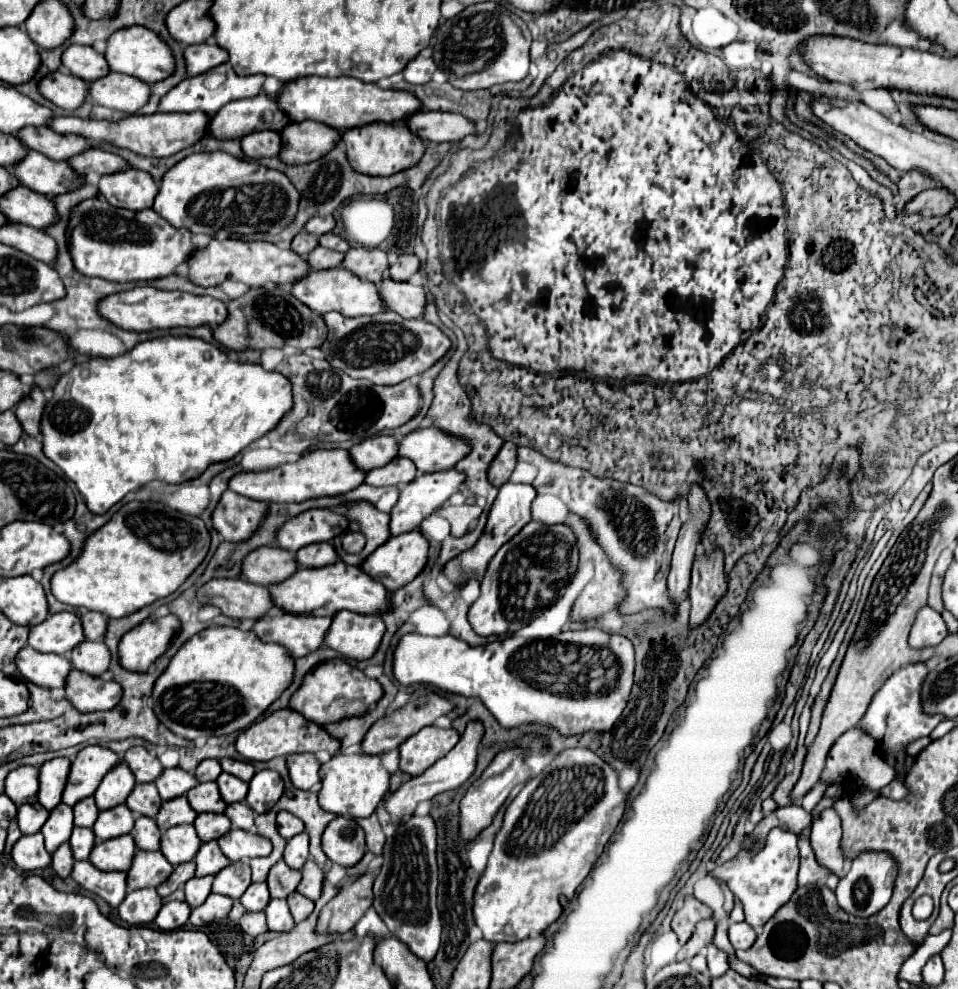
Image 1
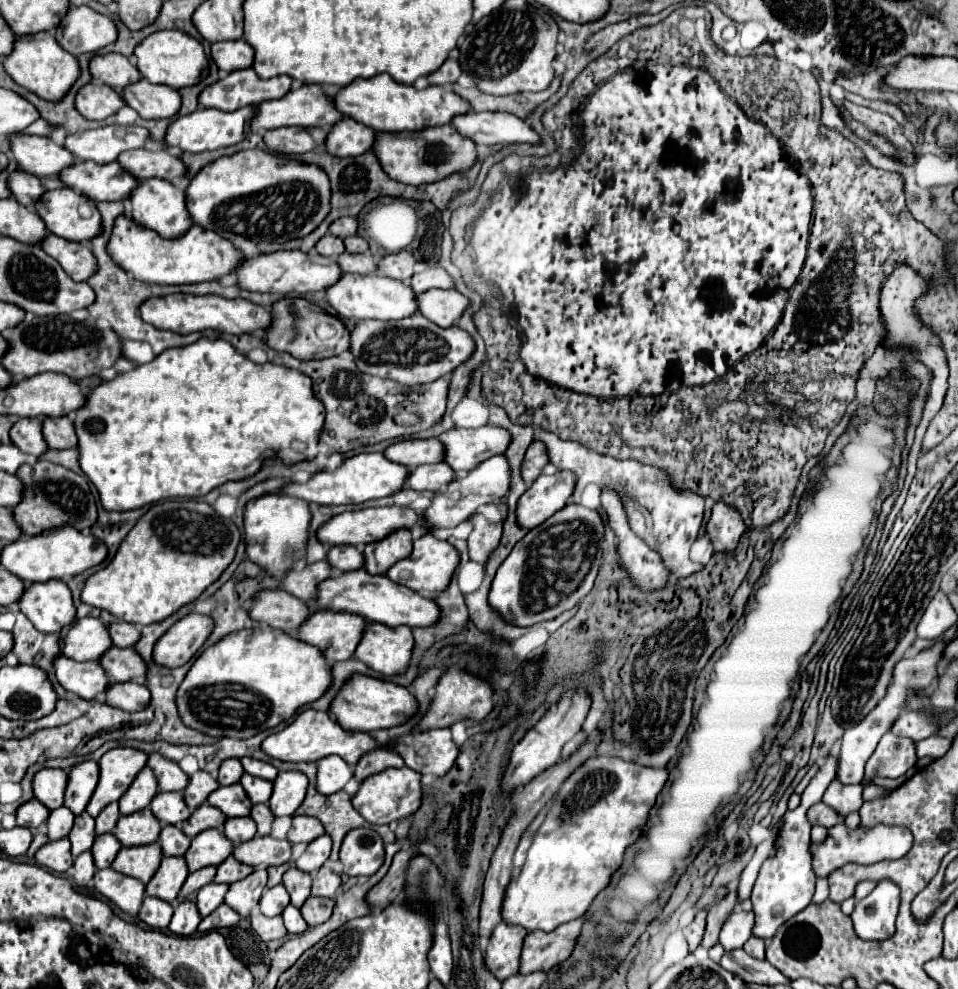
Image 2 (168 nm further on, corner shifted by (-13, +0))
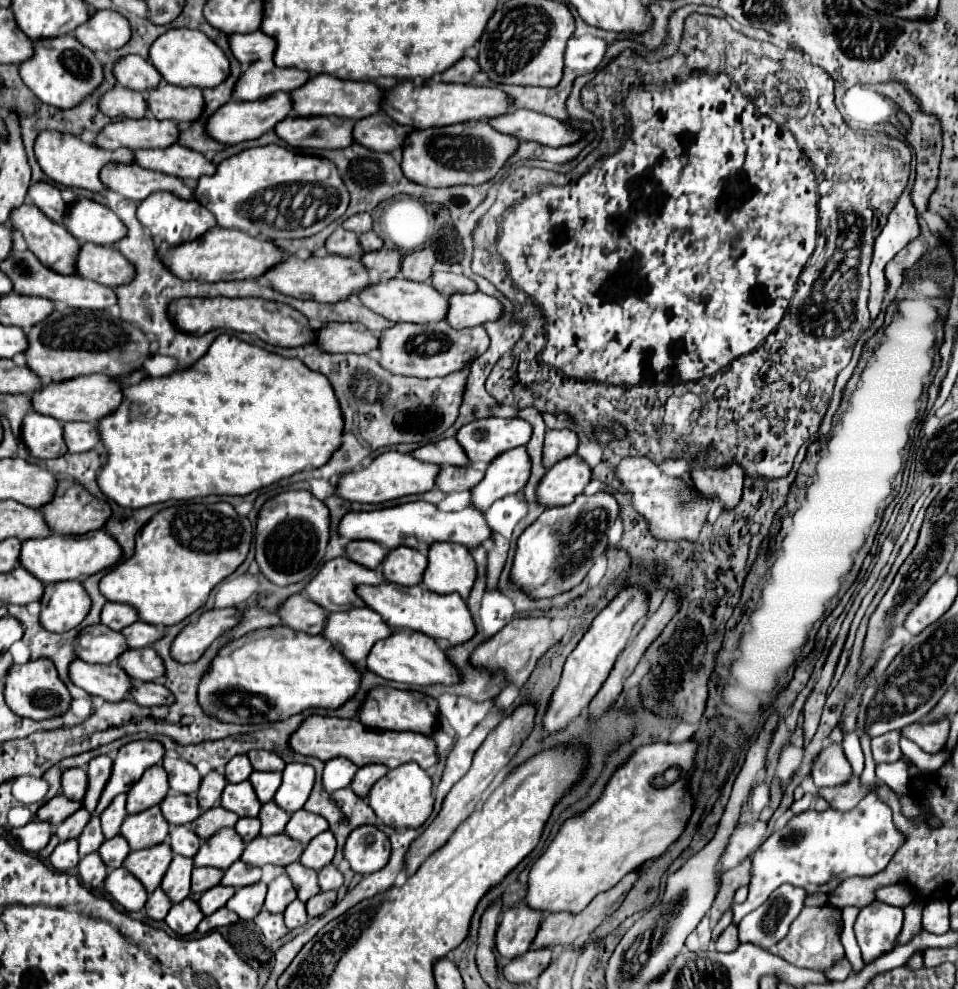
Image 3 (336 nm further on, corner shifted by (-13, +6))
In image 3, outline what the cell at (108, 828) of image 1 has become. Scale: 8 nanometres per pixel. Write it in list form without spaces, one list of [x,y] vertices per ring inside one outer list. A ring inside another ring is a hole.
[[[154,806],[150,810],[144,810],[142,814],[128,816],[122,824],[120,834],[128,840],[132,850],[144,850],[144,848],[162,844],[168,834],[166,828],[168,826],[160,806]]]

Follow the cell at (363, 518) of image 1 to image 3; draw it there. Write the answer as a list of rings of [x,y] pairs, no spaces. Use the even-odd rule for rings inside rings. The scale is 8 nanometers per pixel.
[[[402,546],[398,550],[390,550],[388,558],[382,562],[382,572],[388,582],[400,586],[418,586],[422,582],[426,564],[428,560],[422,552]]]

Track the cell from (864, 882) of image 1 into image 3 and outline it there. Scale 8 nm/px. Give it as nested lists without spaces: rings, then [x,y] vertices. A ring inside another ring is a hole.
[[[874,900],[872,904],[860,910],[858,920],[854,924],[854,934],[858,946],[862,948],[864,964],[870,964],[872,960],[896,948],[898,936],[902,932],[902,922],[902,908],[884,904],[880,900]]]

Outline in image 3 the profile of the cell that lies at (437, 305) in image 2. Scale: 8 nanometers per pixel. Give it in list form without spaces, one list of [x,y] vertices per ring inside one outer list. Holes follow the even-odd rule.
[[[474,292],[474,294],[454,294],[450,296],[450,314],[448,324],[456,330],[482,326],[486,322],[496,322],[504,314],[500,300]]]

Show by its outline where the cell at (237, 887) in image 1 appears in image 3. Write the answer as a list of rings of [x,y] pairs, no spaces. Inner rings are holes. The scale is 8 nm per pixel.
[[[258,882],[254,886],[246,886],[242,890],[236,890],[234,898],[226,904],[232,912],[236,912],[242,920],[252,920],[260,914],[262,904],[266,898],[266,884]]]

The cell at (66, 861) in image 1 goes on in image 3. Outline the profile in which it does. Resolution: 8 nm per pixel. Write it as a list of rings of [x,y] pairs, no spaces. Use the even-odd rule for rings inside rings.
[[[88,854],[88,856],[84,856],[80,860],[80,864],[78,864],[78,872],[82,876],[82,882],[88,884],[88,886],[94,886],[94,888],[102,886],[106,876],[108,876],[108,870],[106,870],[100,854]]]

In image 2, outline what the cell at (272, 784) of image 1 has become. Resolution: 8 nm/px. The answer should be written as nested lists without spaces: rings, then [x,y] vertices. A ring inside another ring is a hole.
[[[280,772],[274,780],[274,790],[268,806],[274,816],[292,816],[302,804],[308,778],[302,772]]]

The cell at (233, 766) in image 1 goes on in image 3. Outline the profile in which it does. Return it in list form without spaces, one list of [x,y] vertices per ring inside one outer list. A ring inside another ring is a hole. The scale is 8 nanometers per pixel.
[[[250,750],[248,758],[254,766],[254,770],[264,770],[264,772],[282,772],[284,770],[284,760],[268,750]]]

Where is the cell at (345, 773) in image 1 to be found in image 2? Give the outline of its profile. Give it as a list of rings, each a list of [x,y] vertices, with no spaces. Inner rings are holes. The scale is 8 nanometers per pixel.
[[[386,768],[378,774],[364,778],[358,792],[352,796],[352,806],[370,824],[390,824],[398,818],[414,814],[420,806],[420,774],[412,768]]]

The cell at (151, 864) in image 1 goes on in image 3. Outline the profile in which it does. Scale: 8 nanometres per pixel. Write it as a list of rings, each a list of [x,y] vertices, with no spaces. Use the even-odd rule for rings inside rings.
[[[174,856],[174,860],[172,860],[164,880],[162,880],[162,886],[160,886],[174,904],[182,902],[190,894],[190,872],[192,872],[192,868],[194,868],[192,858]]]

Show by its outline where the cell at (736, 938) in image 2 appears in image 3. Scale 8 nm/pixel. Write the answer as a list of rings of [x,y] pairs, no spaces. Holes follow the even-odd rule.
[[[870,792],[862,802],[858,802],[858,806],[854,806],[848,812],[828,808],[824,812],[806,810],[802,814],[792,816],[784,828],[772,832],[766,838],[766,842],[756,850],[756,854],[752,858],[752,882],[750,882],[748,900],[744,904],[732,904],[734,924],[738,924],[742,920],[742,916],[746,916],[748,912],[762,906],[768,900],[768,896],[784,882],[800,886],[808,894],[814,894],[814,892],[834,890],[828,884],[832,882],[832,878],[836,878],[840,874],[844,874],[844,880],[846,880],[846,878],[852,878],[852,876],[866,878],[866,876],[874,876],[874,874],[882,872],[888,866],[888,862],[892,860],[898,846],[902,846],[902,834],[894,828],[892,812],[890,814],[888,812],[890,812],[890,808],[884,808],[884,802],[878,800],[878,796],[874,792]]]

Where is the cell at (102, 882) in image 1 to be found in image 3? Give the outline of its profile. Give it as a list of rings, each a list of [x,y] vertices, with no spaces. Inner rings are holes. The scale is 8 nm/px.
[[[126,868],[110,872],[108,878],[106,878],[106,882],[104,882],[104,888],[128,912],[142,910],[144,904],[146,904],[146,900],[148,900],[148,892],[142,886],[142,882],[136,876],[132,876]]]

